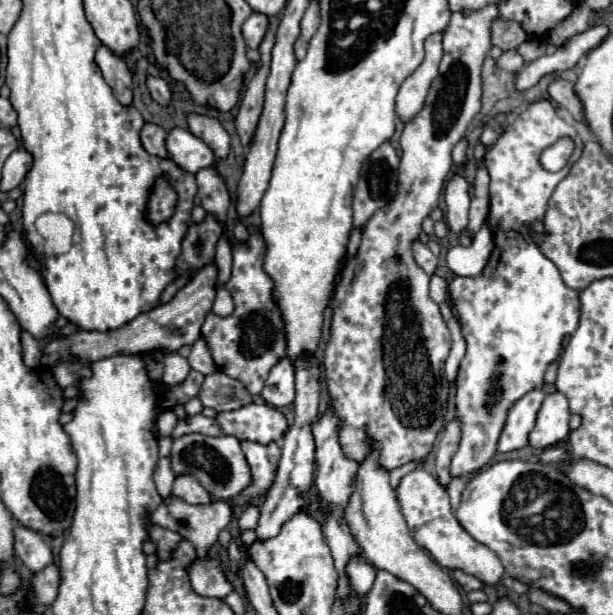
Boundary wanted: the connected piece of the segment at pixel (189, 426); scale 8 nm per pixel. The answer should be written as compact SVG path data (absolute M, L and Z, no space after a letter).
M196 415L196 417L188 417L188 421L178 421L174 433L172 433L172 439L178 439L182 437L184 433L202 433L202 435L222 435L222 429L218 425L216 419L210 419L210 417L204 417L204 415Z

